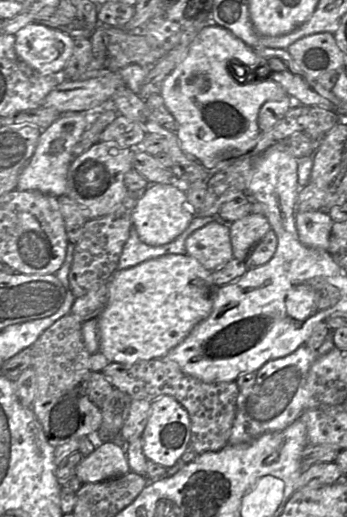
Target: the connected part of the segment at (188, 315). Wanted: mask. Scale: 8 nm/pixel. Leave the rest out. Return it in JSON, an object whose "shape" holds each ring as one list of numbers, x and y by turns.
{"shape":[[166,254,127,269,117,269,107,285,108,301,97,317,99,351,109,362,121,364,164,358,199,322,209,316,218,289,213,281,212,271,207,270,196,258,188,254]]}

